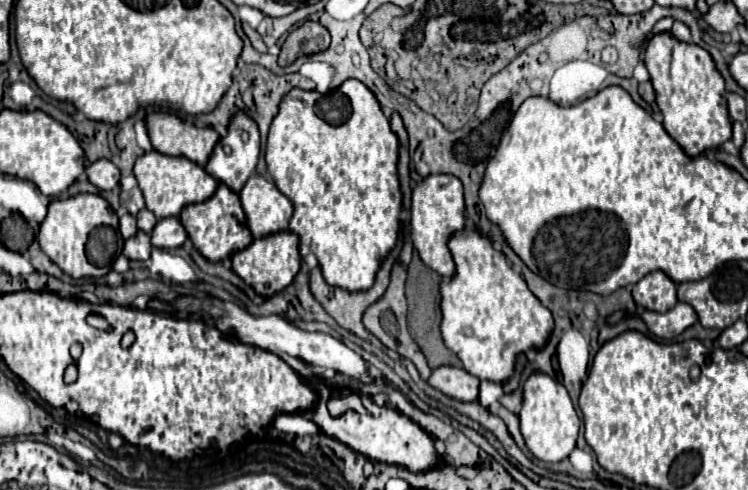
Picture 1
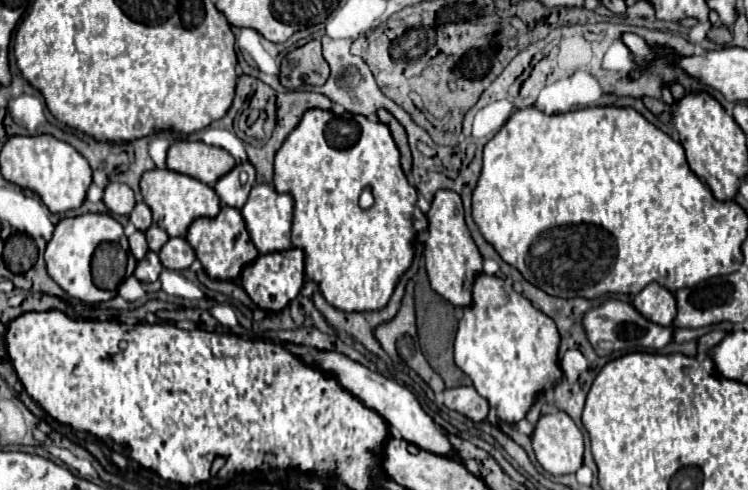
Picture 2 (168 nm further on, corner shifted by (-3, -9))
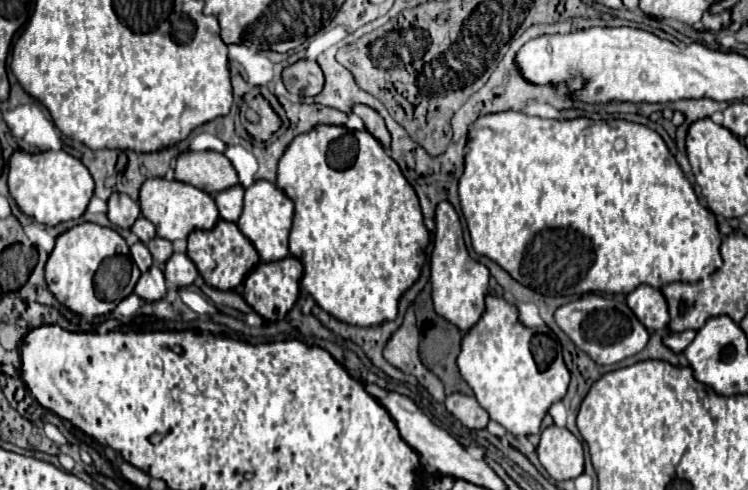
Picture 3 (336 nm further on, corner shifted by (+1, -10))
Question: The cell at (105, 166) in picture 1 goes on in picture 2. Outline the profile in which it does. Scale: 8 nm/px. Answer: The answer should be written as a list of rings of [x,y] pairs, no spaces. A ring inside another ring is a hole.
[[[109,183],[105,187],[105,195],[103,195],[103,203],[107,205],[107,209],[115,215],[125,215],[129,217],[129,213],[135,207],[135,195],[131,191],[129,185],[123,183]]]

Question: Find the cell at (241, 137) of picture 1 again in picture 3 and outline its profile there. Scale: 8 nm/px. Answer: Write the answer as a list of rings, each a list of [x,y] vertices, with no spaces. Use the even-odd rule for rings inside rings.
[[[235,184],[235,186],[215,194],[215,202],[217,202],[219,214],[223,220],[237,222],[237,218],[241,216],[241,210],[243,210],[243,192],[245,192],[245,188],[241,184]]]

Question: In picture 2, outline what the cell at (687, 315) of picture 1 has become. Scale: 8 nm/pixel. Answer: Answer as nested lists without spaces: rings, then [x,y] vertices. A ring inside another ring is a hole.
[[[607,299],[603,305],[589,309],[583,315],[583,329],[587,333],[591,347],[595,349],[595,353],[599,357],[607,357],[607,355],[613,355],[617,351],[633,353],[639,347],[661,349],[673,337],[671,327],[659,327],[657,323],[651,323],[643,315],[639,315],[639,311],[635,311],[635,307],[631,303],[623,303],[619,299]]]

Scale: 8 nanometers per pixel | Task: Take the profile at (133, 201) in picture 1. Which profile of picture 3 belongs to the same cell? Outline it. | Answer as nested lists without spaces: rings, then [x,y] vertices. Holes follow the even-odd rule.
[[[139,216],[139,218],[135,220],[135,224],[131,226],[131,232],[133,232],[143,244],[147,244],[147,242],[155,236],[155,226],[153,226],[147,218]]]

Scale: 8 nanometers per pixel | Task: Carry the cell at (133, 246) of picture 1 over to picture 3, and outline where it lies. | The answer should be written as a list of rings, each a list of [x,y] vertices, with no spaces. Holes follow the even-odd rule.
[[[151,266],[147,272],[141,274],[141,278],[137,280],[137,286],[135,286],[135,294],[143,300],[161,300],[165,296],[167,288],[165,288],[165,276],[159,268]]]

